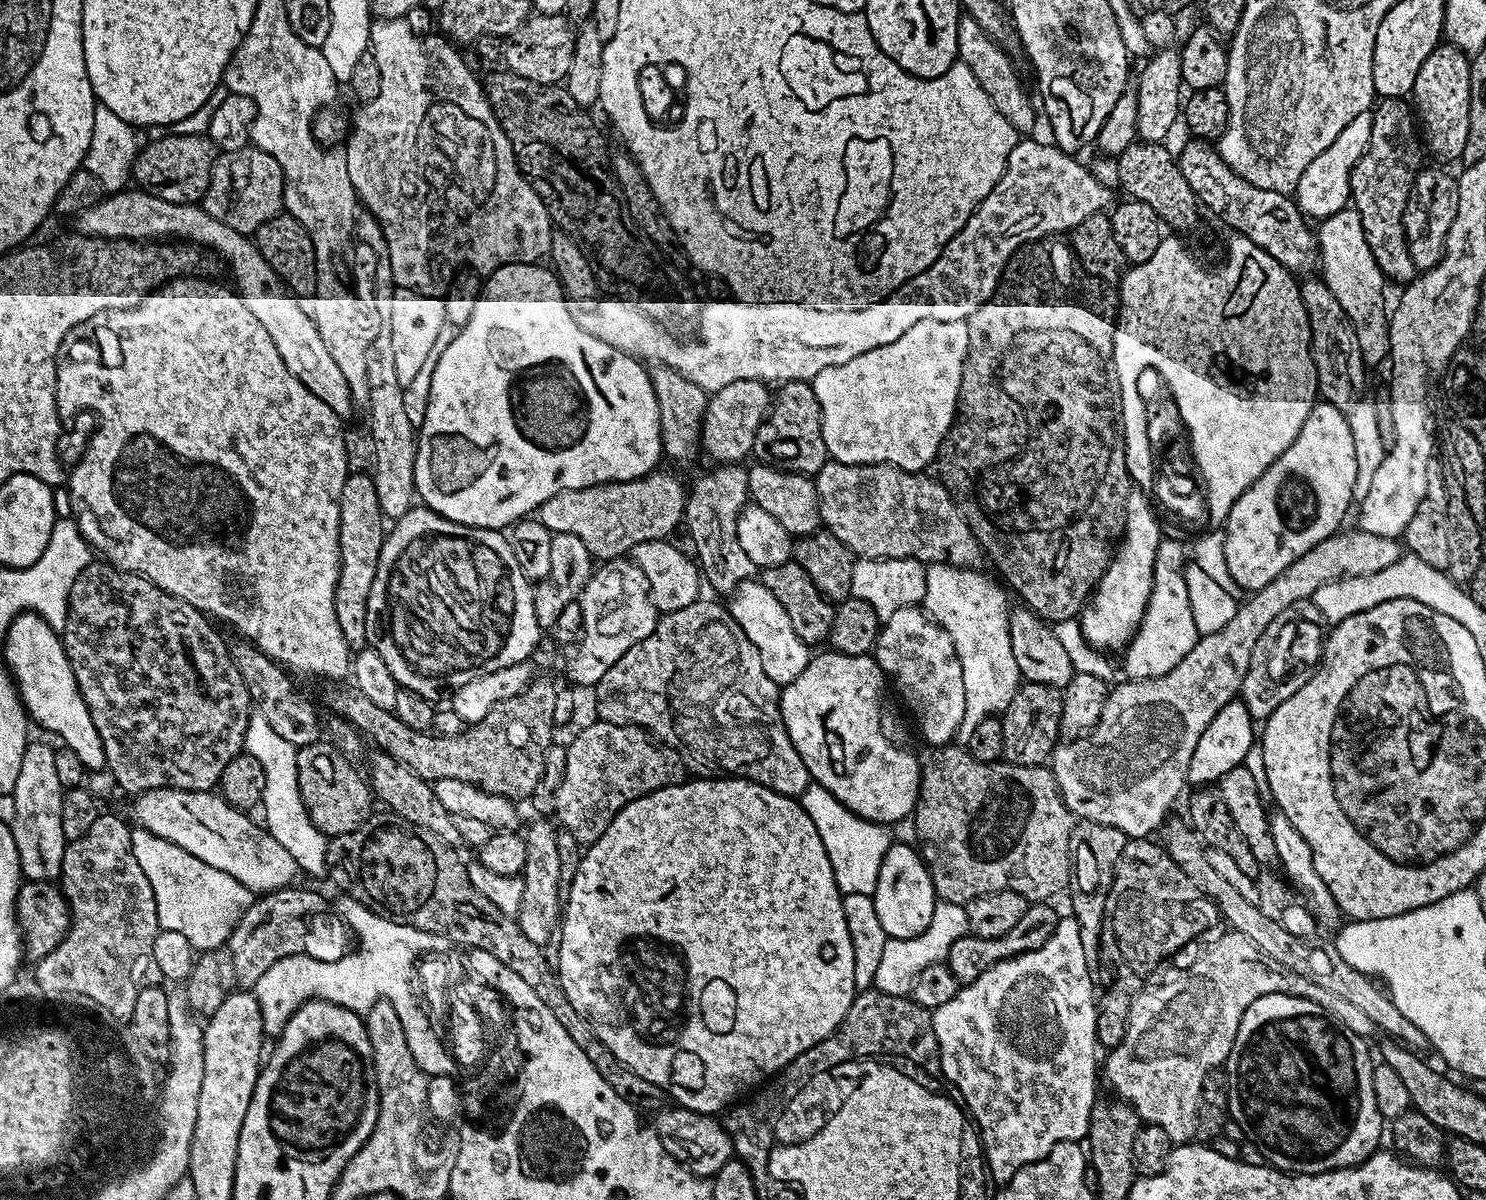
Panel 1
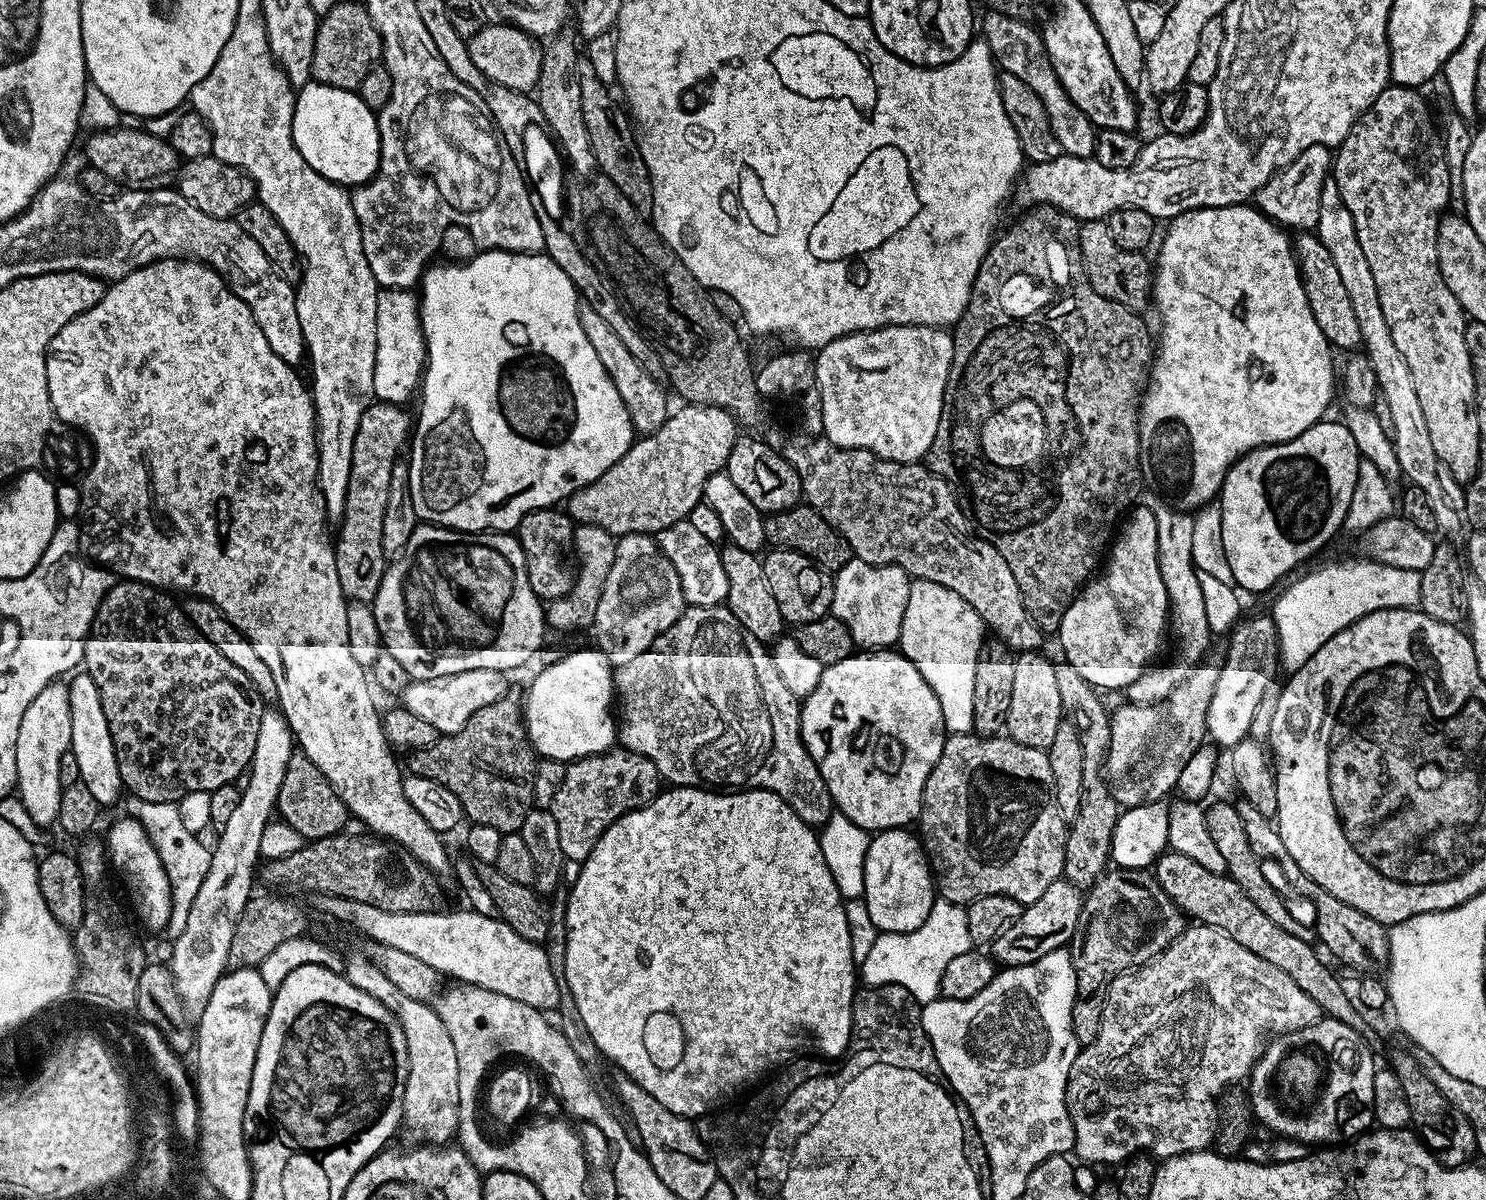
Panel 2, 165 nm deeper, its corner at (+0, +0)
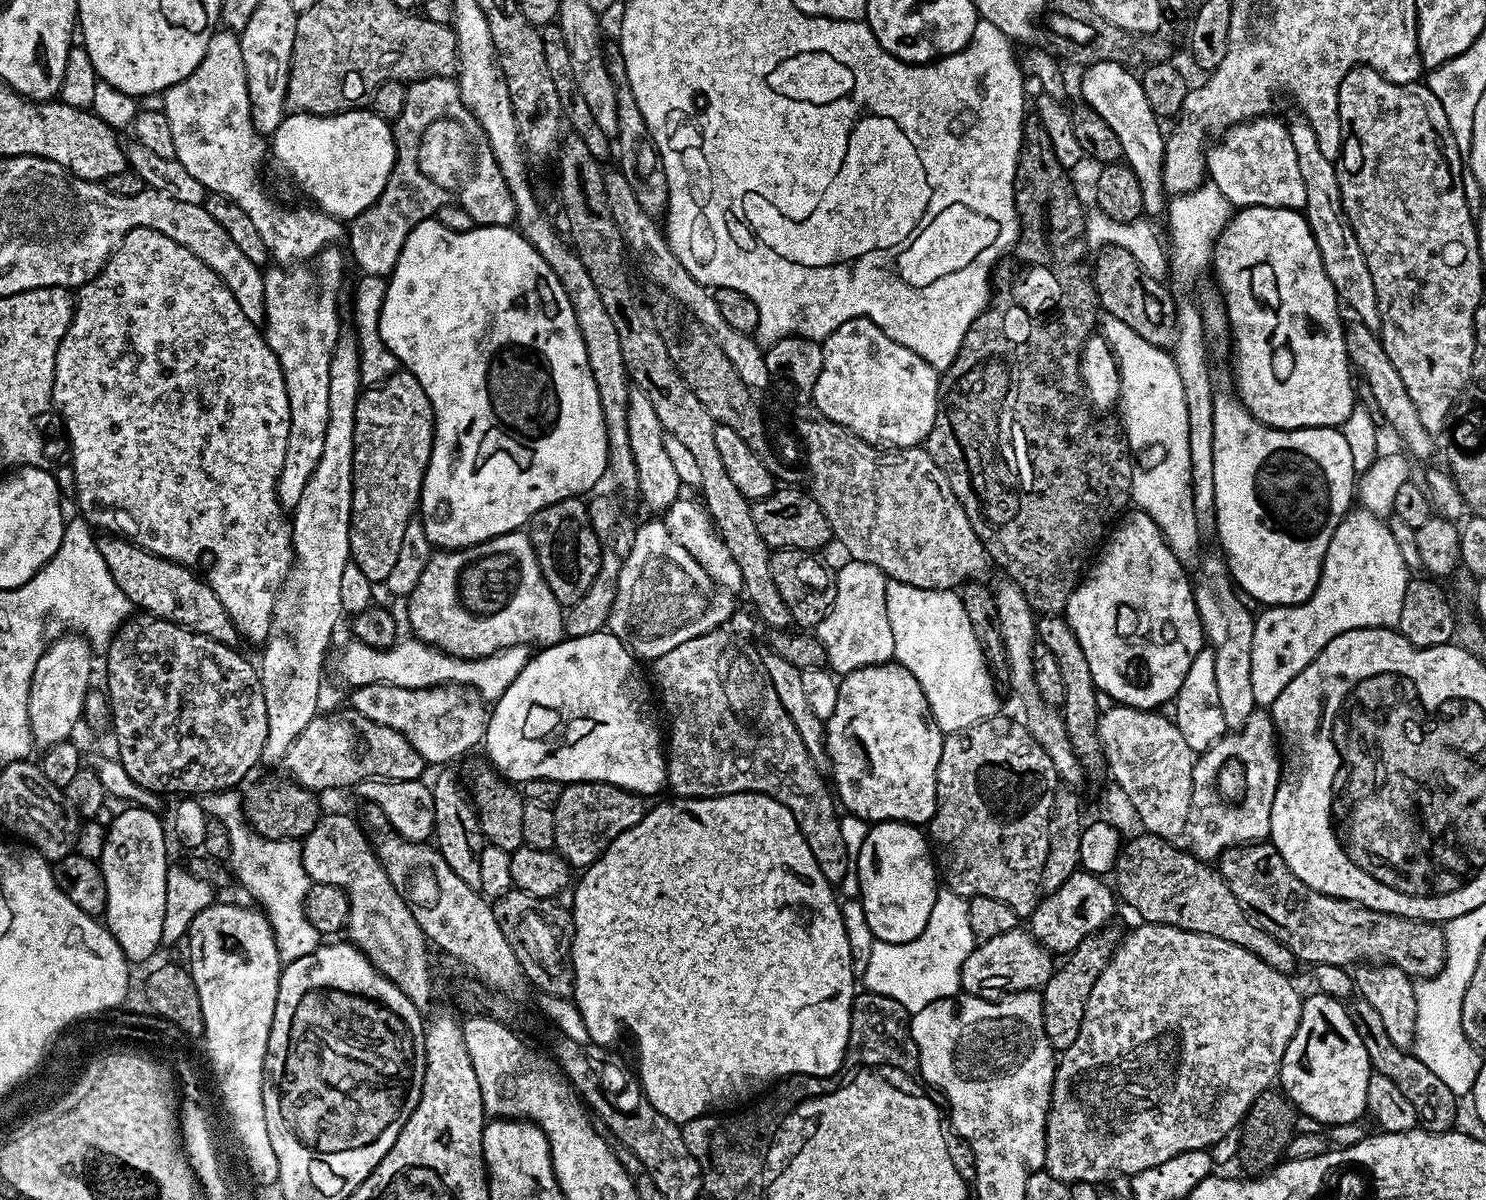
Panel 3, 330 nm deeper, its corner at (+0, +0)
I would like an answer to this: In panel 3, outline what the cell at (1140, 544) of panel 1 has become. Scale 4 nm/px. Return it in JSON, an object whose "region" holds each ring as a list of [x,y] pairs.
{"region":[[[1139,510],[1129,511],[1111,529],[1095,560],[1070,594],[1063,615],[1086,654],[1097,689],[1112,699],[1109,701],[1125,707],[1159,709],[1167,700],[1175,701],[1190,662],[1206,646],[1193,581],[1184,573],[1185,565],[1170,550],[1162,530]]]}

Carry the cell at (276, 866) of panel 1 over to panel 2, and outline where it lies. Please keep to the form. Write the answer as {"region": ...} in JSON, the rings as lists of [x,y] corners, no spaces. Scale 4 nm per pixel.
{"region":[[[323,895],[323,910],[332,917],[356,925],[358,931],[376,941],[377,945],[405,951],[442,976],[455,981],[478,985],[492,993],[504,994],[531,1008],[557,1009],[559,988],[548,963],[545,949],[522,938],[510,925],[496,916],[478,914],[462,908],[450,914],[430,912],[392,912],[354,899]]]}

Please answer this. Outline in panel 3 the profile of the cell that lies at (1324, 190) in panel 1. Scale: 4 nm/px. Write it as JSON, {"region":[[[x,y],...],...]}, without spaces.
{"region":[[[1272,114],[1257,116],[1243,124],[1233,124],[1206,152],[1206,172],[1210,183],[1219,190],[1233,209],[1270,206],[1303,209],[1306,186],[1298,171],[1298,154],[1290,142],[1288,124],[1275,120]]]}

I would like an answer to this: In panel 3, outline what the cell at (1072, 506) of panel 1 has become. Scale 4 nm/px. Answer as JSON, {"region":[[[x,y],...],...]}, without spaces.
{"region":[[[1034,114],[1025,115],[1018,166],[1016,167],[1016,181],[1014,182],[1016,212],[1020,216],[1016,246],[1011,249],[1009,255],[1003,257],[1000,263],[995,265],[991,282],[994,291],[987,301],[987,307],[983,314],[974,318],[970,330],[966,330],[964,341],[954,362],[949,368],[943,369],[940,376],[940,401],[936,403],[934,426],[926,441],[926,451],[946,474],[958,502],[966,510],[966,518],[970,518],[970,526],[974,526],[978,538],[984,544],[984,551],[987,552],[989,561],[995,567],[997,564],[1004,571],[1001,573],[1024,591],[1029,606],[1034,613],[1040,616],[1055,616],[1063,613],[1064,608],[1068,605],[1070,594],[1082,579],[1082,573],[1085,571],[1090,557],[1097,551],[1101,541],[1105,539],[1113,521],[1129,507],[1134,471],[1134,457],[1128,450],[1128,442],[1124,439],[1121,429],[1117,425],[1115,428],[1114,425],[1107,424],[1104,421],[1107,419],[1097,418],[1093,415],[1082,391],[1080,349],[1083,348],[1085,341],[1093,335],[1094,329],[1097,327],[1098,301],[1096,284],[1092,280],[1089,261],[1088,264],[1084,261],[1090,251],[1090,245],[1086,238],[1086,207],[1084,208],[1084,204],[1080,201],[1080,196],[1076,193],[1076,188],[1068,176],[1071,176],[1069,169],[1064,168],[1062,162],[1058,162],[1058,158],[1050,146],[1050,134],[1046,134],[1046,126],[1042,126],[1042,122]]]}

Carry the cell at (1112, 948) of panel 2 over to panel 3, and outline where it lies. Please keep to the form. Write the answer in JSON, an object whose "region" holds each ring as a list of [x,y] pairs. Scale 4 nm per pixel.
{"region":[[[1105,926],[1100,931],[1090,934],[1067,957],[1064,965],[1057,967],[1048,983],[1042,989],[1042,1022],[1046,1030],[1046,1038],[1050,1046],[1063,1050],[1074,1046],[1074,1038],[1078,1038],[1078,1030],[1082,1030],[1082,1014],[1086,1010],[1086,1001],[1098,974],[1102,972],[1116,951],[1122,939],[1122,932],[1116,926]]]}

